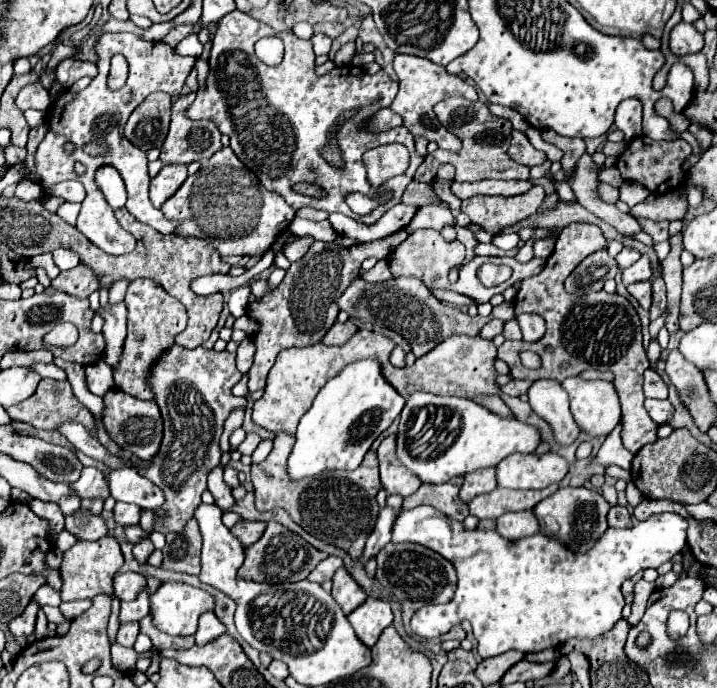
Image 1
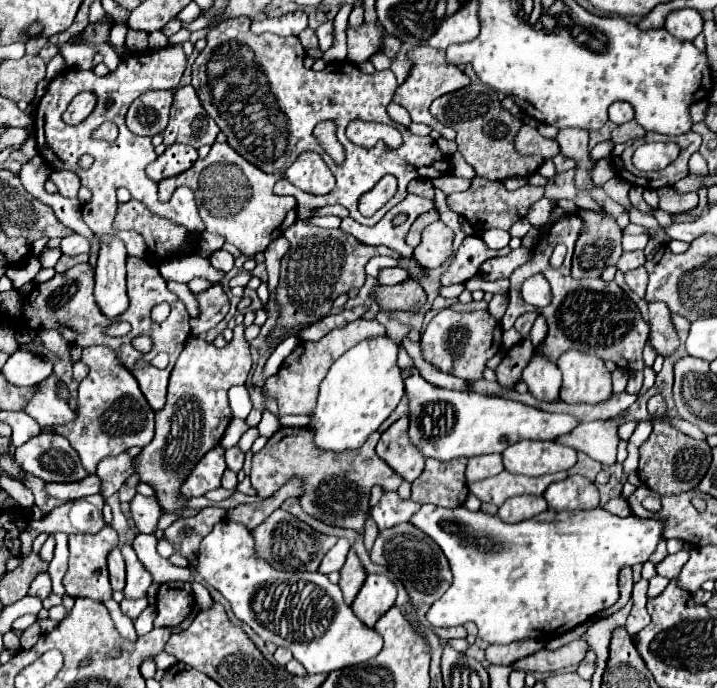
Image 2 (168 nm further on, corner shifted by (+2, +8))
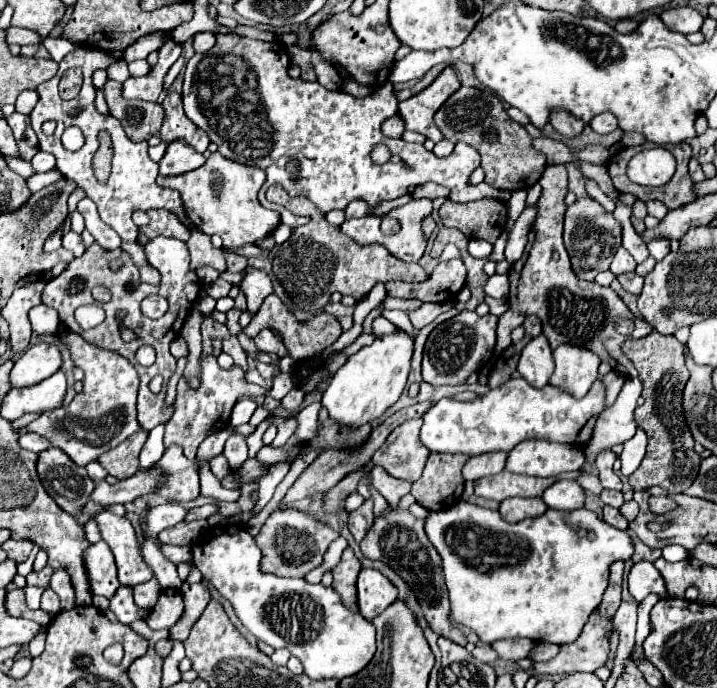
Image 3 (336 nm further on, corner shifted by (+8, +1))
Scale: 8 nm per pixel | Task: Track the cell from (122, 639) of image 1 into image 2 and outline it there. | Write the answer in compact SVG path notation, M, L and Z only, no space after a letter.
M125 598L123 602L121 602L121 610L129 616L129 618L137 618L145 608L147 608L147 598L139 598L139 600L131 600L131 598Z

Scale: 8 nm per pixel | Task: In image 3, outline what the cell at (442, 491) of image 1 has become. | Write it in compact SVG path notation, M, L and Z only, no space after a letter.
M431 453L421 479L411 485L411 495L427 511L443 511L459 503L463 493L461 469L467 455Z

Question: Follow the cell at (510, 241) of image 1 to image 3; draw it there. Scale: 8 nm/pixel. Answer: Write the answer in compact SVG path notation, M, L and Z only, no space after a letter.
M471 239L467 249L473 257L479 257L479 259L487 259L493 253L493 245L485 243L485 239Z

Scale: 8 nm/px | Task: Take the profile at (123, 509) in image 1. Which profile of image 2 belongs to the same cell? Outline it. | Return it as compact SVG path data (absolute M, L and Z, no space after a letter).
M137 494L131 502L131 514L139 532L153 534L157 530L159 518L163 516L163 508L159 506L159 500L155 496L147 498L147 496Z

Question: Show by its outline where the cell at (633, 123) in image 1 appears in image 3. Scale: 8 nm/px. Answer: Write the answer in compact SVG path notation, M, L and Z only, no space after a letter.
M601 113L601 115L595 115L593 121L591 121L591 127L593 127L593 131L597 131L597 133L601 133L601 135L619 129L617 117L615 117L613 113Z

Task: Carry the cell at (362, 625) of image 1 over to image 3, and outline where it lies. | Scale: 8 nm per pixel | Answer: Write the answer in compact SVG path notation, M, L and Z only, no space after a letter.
M363 569L357 579L357 605L359 613L373 621L381 611L385 611L397 599L395 585L381 575L377 569Z

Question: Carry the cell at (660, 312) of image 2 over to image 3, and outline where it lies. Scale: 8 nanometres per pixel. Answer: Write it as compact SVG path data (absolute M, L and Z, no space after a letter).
M653 329L645 339L629 339L623 345L625 355L633 361L643 381L643 397L645 403L635 409L635 419L639 427L647 431L649 445L647 455L639 469L629 475L629 485L635 491L663 487L667 493L683 493L691 487L693 479L697 477L697 467L701 463L699 453L693 451L693 437L685 425L681 413L681 391L689 379L689 371L685 367L683 345L675 339L675 335L661 335Z

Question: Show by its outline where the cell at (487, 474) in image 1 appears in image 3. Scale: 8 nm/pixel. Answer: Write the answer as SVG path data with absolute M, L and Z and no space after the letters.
M485 453L471 457L463 467L463 479L465 481L477 481L481 477L491 477L503 471L507 453Z

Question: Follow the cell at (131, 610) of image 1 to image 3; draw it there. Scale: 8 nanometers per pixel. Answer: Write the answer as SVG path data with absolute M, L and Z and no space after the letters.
M103 511L95 517L95 521L99 523L101 535L115 555L115 563L119 569L119 583L123 587L135 587L149 581L153 573L141 557L141 545L135 537L129 519Z

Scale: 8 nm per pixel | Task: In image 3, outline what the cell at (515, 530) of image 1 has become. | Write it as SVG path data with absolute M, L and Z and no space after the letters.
M511 497L511 499L505 499L499 507L499 513L505 521L513 521L513 523L519 523L527 517L539 517L547 511L547 505L539 499L539 497L533 497L533 499L523 499L523 497Z

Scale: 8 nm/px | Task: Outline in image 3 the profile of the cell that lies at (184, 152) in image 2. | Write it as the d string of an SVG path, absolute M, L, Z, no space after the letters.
M175 141L167 145L167 151L159 163L159 175L183 175L187 171L193 171L205 163L205 157L197 153L193 147L189 147L185 141Z

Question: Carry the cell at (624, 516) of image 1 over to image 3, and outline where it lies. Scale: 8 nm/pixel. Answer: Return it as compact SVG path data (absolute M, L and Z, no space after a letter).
M609 505L603 507L603 521L607 521L609 525L613 525L617 529L627 529L627 519L615 507L609 507Z

